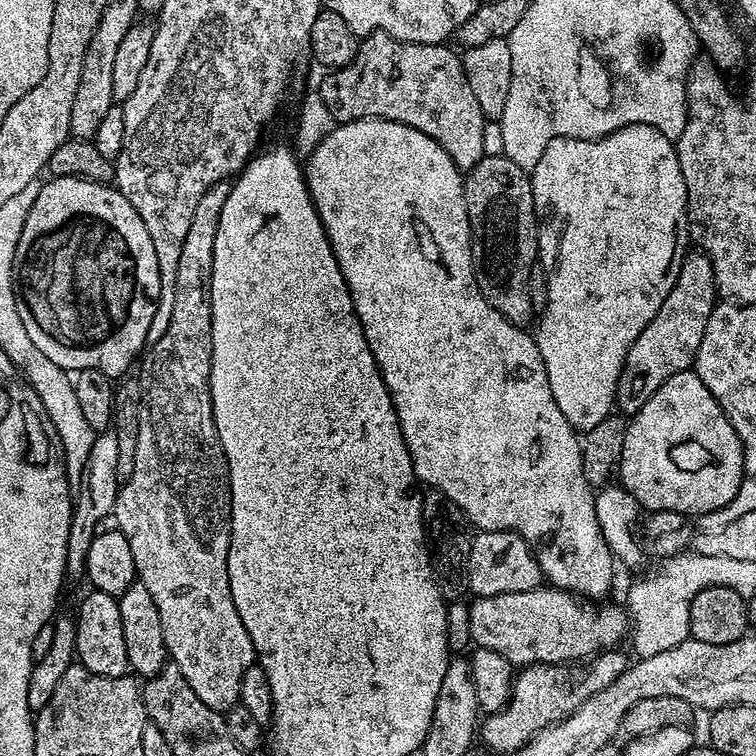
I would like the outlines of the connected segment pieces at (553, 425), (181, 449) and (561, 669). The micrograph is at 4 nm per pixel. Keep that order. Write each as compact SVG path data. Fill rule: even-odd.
M371 118L367 120L352 120L349 124L336 126L328 137L322 138L322 142L318 143L314 152L307 156L303 169L304 180L308 183L308 193L318 210L320 221L324 224L328 241L334 250L334 258L342 270L342 278L346 278L346 286L350 290L350 298L354 302L356 316L364 328L366 342L370 346L370 354L374 354L376 365L380 367L380 373L386 382L386 390L392 399L392 405L394 406L396 417L402 430L402 438L406 442L408 453L412 459L412 465L416 471L417 481L421 485L428 484L424 486L427 486L429 489L446 494L446 498L450 498L450 502L454 502L463 510L466 518L471 522L473 529L486 532L516 532L520 535L531 546L532 553L536 556L536 561L540 567L541 577L548 578L548 576L552 576L552 580L550 580L551 587L560 588L563 592L574 592L581 598L597 598L596 596L606 595L612 588L612 564L614 565L614 557L607 546L606 538L603 537L602 530L599 528L598 518L595 516L594 489L592 485L586 482L586 474L582 474L580 436L578 435L577 429L572 428L570 422L566 422L566 418L562 415L562 410L558 410L558 402L554 402L554 394L550 390L550 378L546 374L546 366L542 362L542 354L536 345L535 335L531 331L528 332L528 330L525 330L521 325L512 324L506 318L502 318L502 314L498 314L498 310L494 310L494 306L490 306L490 302L486 302L486 298L478 286L478 282L476 281L476 268L472 264L472 231L470 230L468 211L466 210L464 176L462 175L461 169L456 167L456 163L452 161L450 154L446 154L446 150L442 150L442 146L438 146L438 142L434 142L434 138L430 138L410 126L399 124L393 120L374 120Z
M215 184L206 190L202 202L194 206L194 218L190 218L190 230L186 233L186 242L182 242L182 254L178 258L178 275L174 282L174 311L170 317L170 327L158 342L154 342L143 353L139 361L138 379L140 381L140 421L138 422L138 446L134 450L134 470L132 477L120 485L120 493L116 499L114 513L115 527L130 542L130 554L134 554L134 566L137 577L144 583L146 590L154 598L154 606L158 606L158 615L162 617L162 634L166 637L166 646L171 663L177 664L190 682L190 690L210 706L210 710L221 714L240 703L242 690L242 674L252 664L257 663L256 651L250 642L250 634L246 634L246 626L242 626L242 618L238 618L238 610L234 606L234 594L230 594L228 581L228 551L230 550L230 530L232 529L232 495L228 485L228 463L220 445L220 439L214 426L214 410L210 394L210 362L212 361L212 307L210 306L210 282L214 266L214 238L218 235L218 218L222 218L222 206L226 206L229 185Z
M609 650L591 657L588 666L561 666L559 664L529 664L515 673L512 682L512 697L508 705L500 712L483 717L478 728L478 736L483 747L493 753L510 754L534 738L544 728L564 720L582 702L586 702L598 690L610 686L628 668L630 656L624 650ZM572 668L572 669L568 669ZM496 751L496 752L495 752Z

